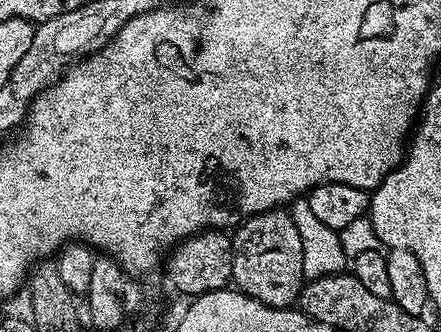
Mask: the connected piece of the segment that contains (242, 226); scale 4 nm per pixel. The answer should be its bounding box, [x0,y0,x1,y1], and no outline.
[231,208,307,308]

